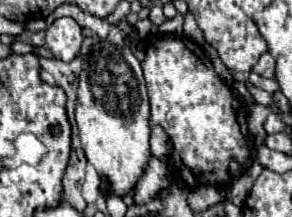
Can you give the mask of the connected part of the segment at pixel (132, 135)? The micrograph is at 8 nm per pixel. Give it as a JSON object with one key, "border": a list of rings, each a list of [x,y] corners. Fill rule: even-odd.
{"border":[[[106,40],[92,46],[84,60],[76,104],[76,124],[86,160],[96,168],[104,180],[108,196],[124,198],[130,194],[144,174],[150,152],[150,104],[142,66],[124,44],[110,44]]]}

